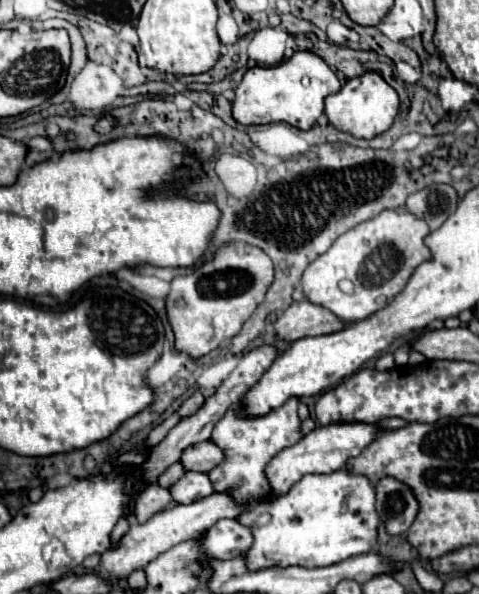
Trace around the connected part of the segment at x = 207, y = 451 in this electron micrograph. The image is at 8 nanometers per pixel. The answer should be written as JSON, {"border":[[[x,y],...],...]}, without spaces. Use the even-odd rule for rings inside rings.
{"border":[[[205,440],[195,446],[187,446],[183,450],[179,462],[183,464],[185,470],[207,472],[207,470],[215,468],[221,460],[223,460],[223,452],[211,440]]]}

